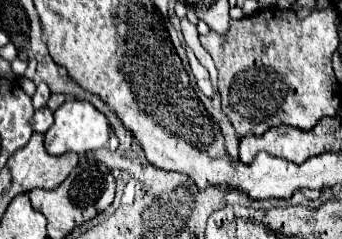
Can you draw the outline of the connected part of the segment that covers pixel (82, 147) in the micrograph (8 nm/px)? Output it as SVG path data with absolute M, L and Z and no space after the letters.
M69 99L53 115L55 115L55 121L49 127L49 131L45 133L45 147L51 155L63 155L63 153L69 153L69 151L89 153L89 151L97 151L97 149L107 145L107 139L111 135L109 121L89 101Z

